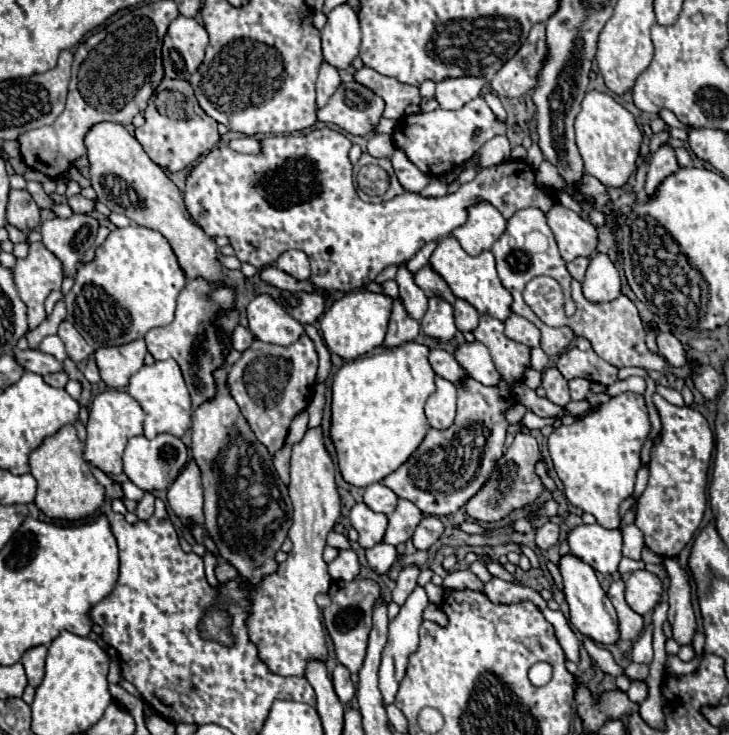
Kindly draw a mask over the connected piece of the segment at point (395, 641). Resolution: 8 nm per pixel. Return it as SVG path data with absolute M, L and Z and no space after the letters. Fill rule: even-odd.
M416 587L412 591L412 595L406 599L406 603L402 605L398 617L394 621L390 621L390 629L388 629L388 643L382 651L382 665L380 665L380 673L378 673L378 687L380 687L380 693L382 693L382 701L384 705L390 705L394 703L394 695L400 687L400 681L404 679L406 675L406 667L408 667L408 659L410 655L418 649L418 629L420 629L420 623L422 623L422 611L430 605L426 593L422 587Z

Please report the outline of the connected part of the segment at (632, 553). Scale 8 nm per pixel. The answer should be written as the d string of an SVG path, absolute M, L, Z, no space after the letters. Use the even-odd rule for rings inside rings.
M628 525L622 531L624 531L624 547L622 547L624 557L632 557L632 559L640 561L642 559L642 547L644 547L642 531L634 525Z

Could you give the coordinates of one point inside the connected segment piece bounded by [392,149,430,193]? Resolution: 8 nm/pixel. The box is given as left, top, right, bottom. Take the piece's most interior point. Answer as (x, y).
(411, 177)

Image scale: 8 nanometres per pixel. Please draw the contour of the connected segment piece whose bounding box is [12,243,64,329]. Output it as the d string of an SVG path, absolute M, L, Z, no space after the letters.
M30 243L28 257L16 259L12 275L20 299L28 307L28 329L36 329L46 319L44 301L48 293L62 287L62 263L42 243Z

